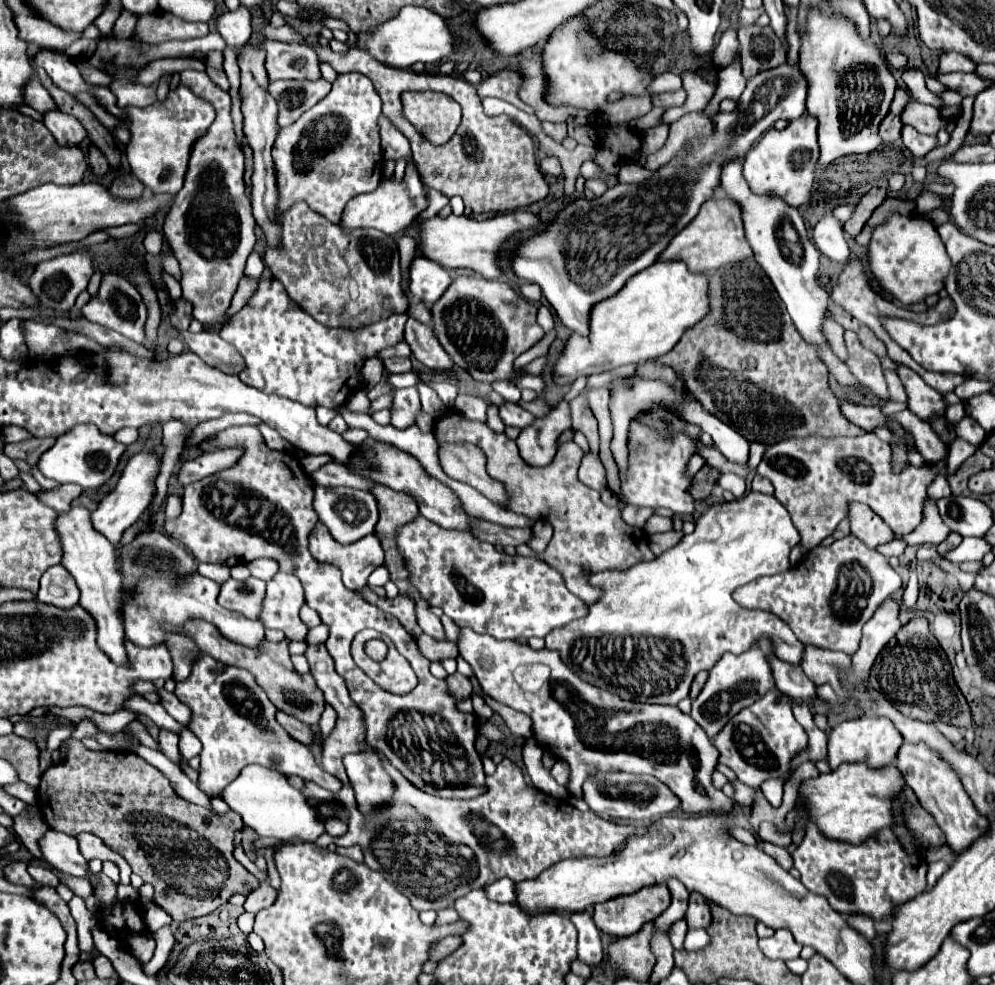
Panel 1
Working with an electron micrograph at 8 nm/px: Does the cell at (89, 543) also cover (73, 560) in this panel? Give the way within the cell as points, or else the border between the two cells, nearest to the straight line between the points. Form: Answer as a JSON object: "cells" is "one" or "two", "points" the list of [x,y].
{"cells":"one","points":[[85,556]]}

